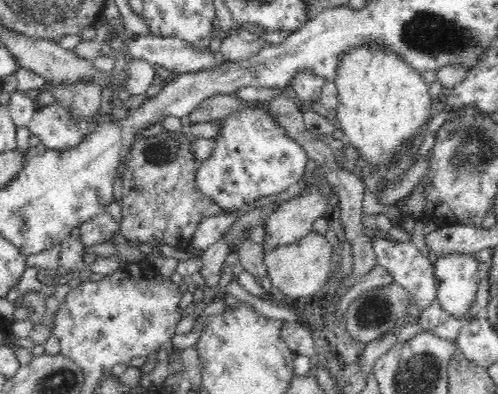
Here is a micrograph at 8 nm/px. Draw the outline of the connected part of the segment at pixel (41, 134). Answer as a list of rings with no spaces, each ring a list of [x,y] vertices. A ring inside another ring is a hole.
[[[60,103],[37,109],[28,129],[30,134],[35,134],[40,139],[41,144],[55,151],[72,150],[86,136],[74,114]]]

